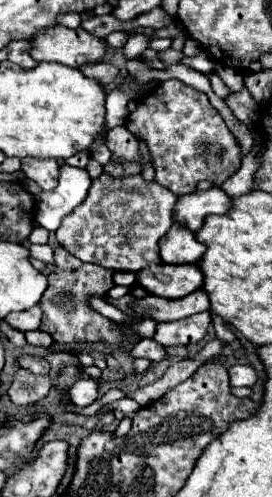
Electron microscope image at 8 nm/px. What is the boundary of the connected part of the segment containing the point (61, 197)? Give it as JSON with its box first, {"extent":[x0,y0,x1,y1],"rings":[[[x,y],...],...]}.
{"extent":[34,162,92,232],"rings":[[[60,162],[60,168],[58,186],[50,192],[38,194],[34,210],[34,220],[48,232],[58,230],[60,222],[86,200],[92,186],[92,178],[84,168],[72,168],[64,162]]]}

